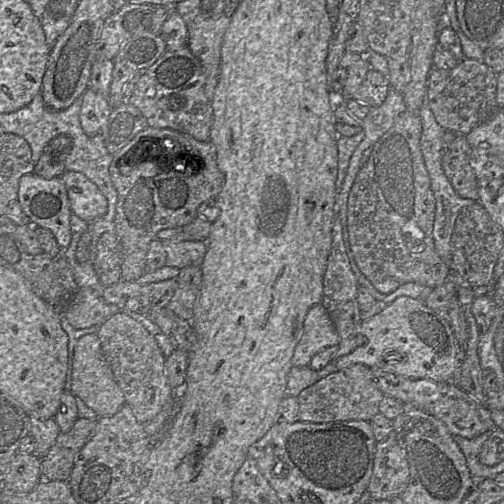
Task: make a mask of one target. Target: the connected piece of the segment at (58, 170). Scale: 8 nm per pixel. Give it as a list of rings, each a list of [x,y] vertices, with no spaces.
[[[60,134],[56,136],[46,146],[43,155],[35,164],[33,173],[44,179],[60,177],[67,171],[65,163],[72,146],[72,139],[68,135]]]

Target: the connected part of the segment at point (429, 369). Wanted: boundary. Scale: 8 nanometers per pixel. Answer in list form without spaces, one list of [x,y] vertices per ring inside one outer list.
[[[401,296],[381,312],[362,321],[359,333],[366,337],[366,343],[337,359],[335,365],[338,371],[362,364],[372,370],[393,373],[403,378],[429,379],[457,385],[460,344],[447,320],[447,310],[435,311],[419,299]]]

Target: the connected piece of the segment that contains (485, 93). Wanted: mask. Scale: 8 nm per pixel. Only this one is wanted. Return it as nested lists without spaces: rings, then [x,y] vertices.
[[[462,57],[457,65],[449,70],[442,70],[432,66],[427,81],[427,105],[433,113],[436,122],[443,129],[465,136],[474,127],[488,120],[499,109],[495,98],[496,86],[497,74],[483,61]]]

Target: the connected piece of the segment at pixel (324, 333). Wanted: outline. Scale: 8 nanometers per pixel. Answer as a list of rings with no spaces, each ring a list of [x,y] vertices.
[[[320,303],[312,306],[305,317],[300,339],[292,357],[292,367],[306,367],[325,348],[338,346],[340,336],[326,308]]]

